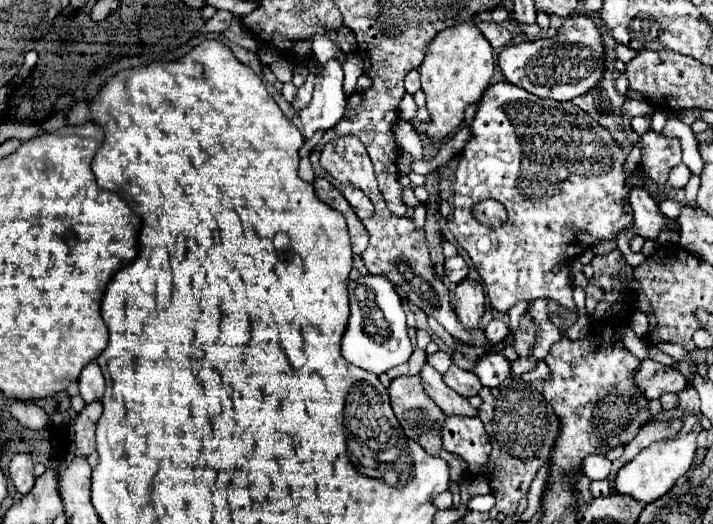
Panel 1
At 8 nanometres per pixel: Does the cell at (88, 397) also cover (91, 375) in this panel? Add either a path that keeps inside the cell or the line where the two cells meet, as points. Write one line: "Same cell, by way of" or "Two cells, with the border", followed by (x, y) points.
Same cell, by way of (85, 386)

